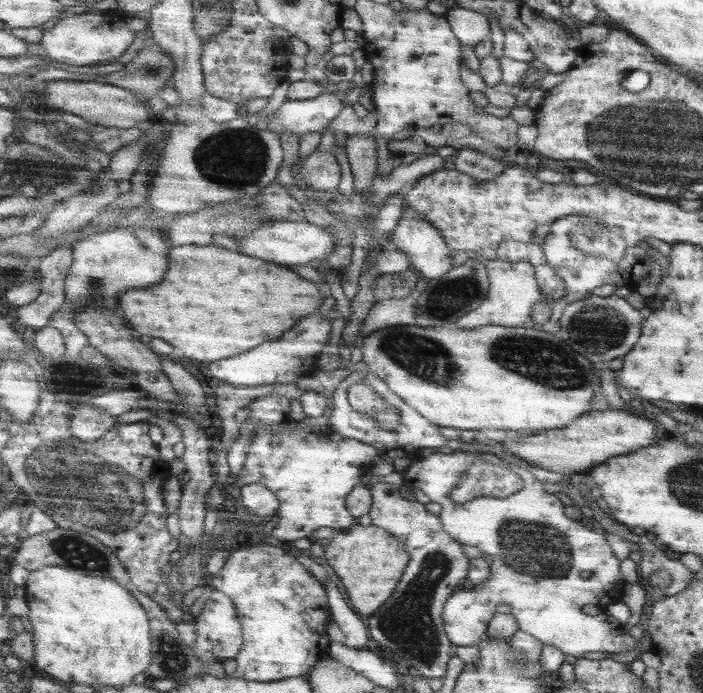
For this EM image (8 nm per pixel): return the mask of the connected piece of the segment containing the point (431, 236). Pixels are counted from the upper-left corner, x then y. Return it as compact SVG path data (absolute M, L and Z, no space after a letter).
M407 210L405 216L401 218L395 236L389 238L391 242L397 242L401 250L405 250L411 256L413 262L413 270L425 278L425 280L435 280L435 278L443 278L447 276L453 268L455 268L455 260L453 260L453 250L447 244L447 236L443 236L443 232L423 214Z

